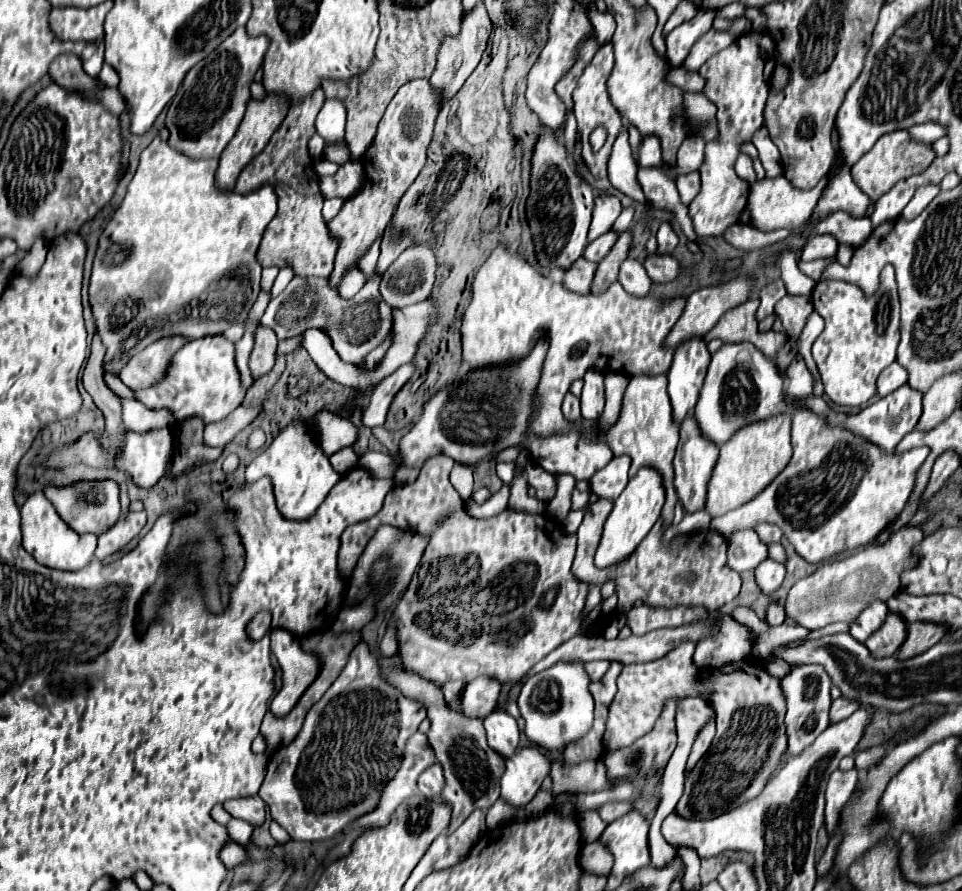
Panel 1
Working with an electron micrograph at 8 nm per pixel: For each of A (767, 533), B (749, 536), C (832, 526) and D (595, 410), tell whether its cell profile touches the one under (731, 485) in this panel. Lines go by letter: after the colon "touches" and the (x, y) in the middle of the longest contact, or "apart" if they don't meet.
A: apart
B: apart
C: touches (773, 479)
D: apart

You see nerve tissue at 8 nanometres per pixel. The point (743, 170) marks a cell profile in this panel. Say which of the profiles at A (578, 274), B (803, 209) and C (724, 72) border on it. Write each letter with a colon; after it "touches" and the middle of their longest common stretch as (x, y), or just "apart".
A: apart
B: touches (758, 180)
C: touches (737, 173)

